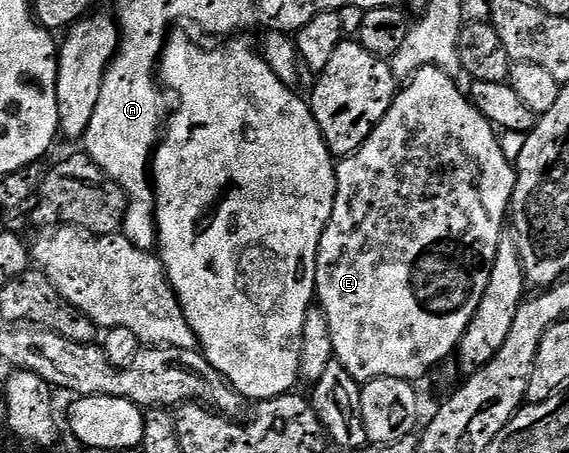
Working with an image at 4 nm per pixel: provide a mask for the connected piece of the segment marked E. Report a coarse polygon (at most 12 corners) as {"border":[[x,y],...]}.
{"border":[[423,66],[339,159],[316,261],[335,361],[451,359],[516,167]]}

